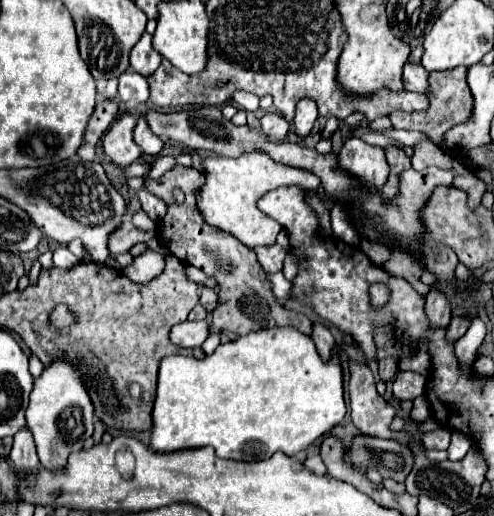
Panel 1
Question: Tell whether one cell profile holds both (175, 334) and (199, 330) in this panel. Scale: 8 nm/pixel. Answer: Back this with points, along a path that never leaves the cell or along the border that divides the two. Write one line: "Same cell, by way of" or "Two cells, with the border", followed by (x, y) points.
Same cell, by way of (187, 328)

